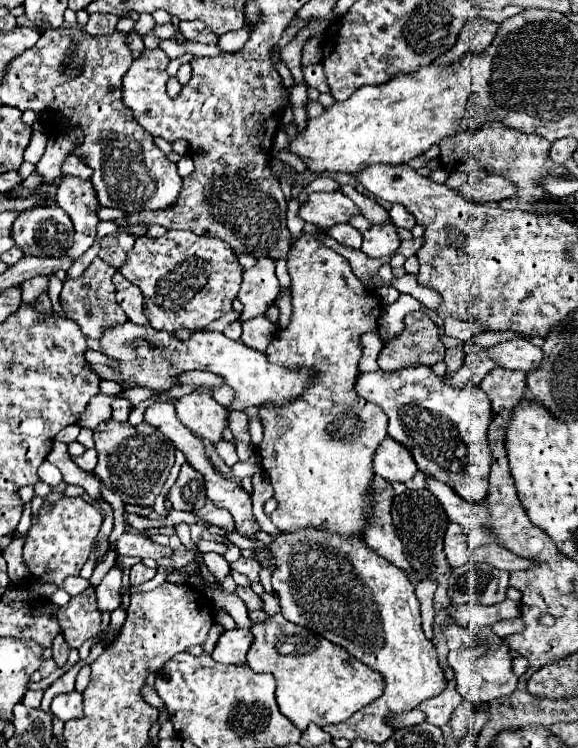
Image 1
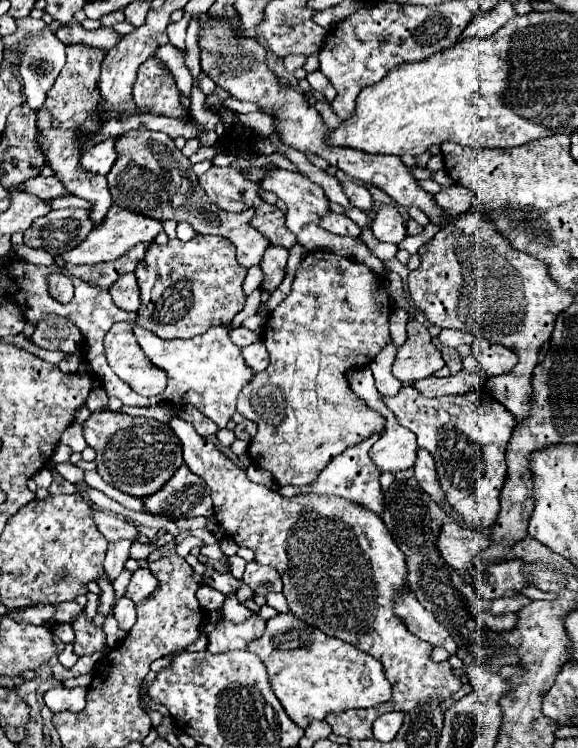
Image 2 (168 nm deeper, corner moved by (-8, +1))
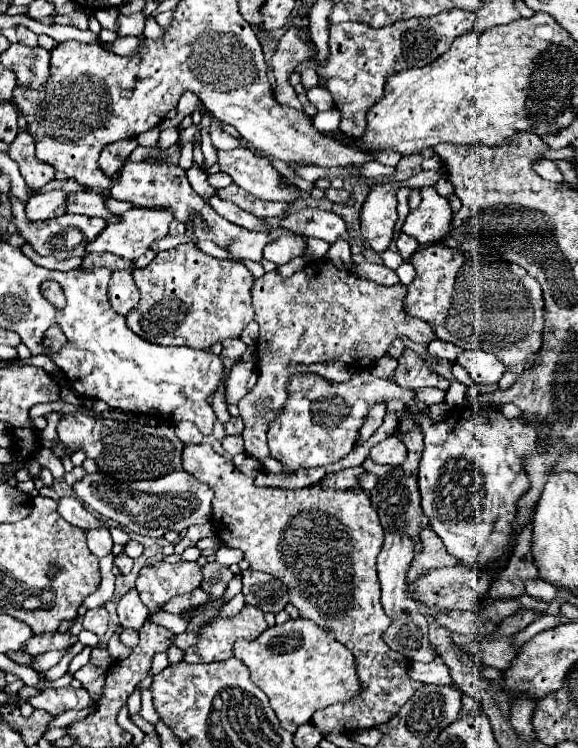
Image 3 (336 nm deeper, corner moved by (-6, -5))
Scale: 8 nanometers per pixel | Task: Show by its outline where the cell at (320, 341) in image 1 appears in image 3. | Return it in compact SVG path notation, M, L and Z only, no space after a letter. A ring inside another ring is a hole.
M310 260L304 270L292 274L290 278L284 278L278 272L266 272L254 282L254 320L260 326L260 338L254 352L260 376L256 386L238 402L238 410L246 424L242 432L246 454L256 458L266 472L284 476L294 474L270 456L266 436L272 418L280 416L290 396L290 364L374 364L400 336L408 336L414 342L424 344L434 338L434 332L426 322L404 314L404 296L406 286L402 284L380 286L352 274L350 270L336 268L328 260Z

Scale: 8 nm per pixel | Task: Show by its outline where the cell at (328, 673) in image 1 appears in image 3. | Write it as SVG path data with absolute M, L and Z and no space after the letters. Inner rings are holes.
M296 618L282 626L272 626L256 640L238 640L234 656L242 658L252 674L252 682L262 688L280 724L288 732L296 732L300 724L310 722L316 710L336 702L348 702L362 692L356 672L356 658L344 644L322 632L314 622Z

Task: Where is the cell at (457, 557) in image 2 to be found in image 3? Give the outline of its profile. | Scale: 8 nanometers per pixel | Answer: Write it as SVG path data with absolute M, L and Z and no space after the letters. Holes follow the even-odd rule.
M424 528L420 532L420 540L424 544L424 550L422 550L422 554L418 558L412 560L412 566L410 566L410 572L408 572L410 582L418 580L420 576L428 574L434 568L444 568L444 566L456 566L458 564L458 558L448 554L446 546L434 534L432 528Z

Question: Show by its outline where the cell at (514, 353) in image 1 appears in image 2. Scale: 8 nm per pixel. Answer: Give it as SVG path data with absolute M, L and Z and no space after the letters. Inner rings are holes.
M476 340L472 344L472 354L476 356L478 366L484 370L488 378L510 372L518 362L518 356L514 350L500 344L492 344L488 340Z

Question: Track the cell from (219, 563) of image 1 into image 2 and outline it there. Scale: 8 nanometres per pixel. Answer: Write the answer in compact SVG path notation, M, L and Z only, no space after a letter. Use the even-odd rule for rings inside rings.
M186 536L178 546L176 546L176 554L180 558L186 558L188 552L194 548L194 546L204 546L204 542L200 538L194 538L194 536Z

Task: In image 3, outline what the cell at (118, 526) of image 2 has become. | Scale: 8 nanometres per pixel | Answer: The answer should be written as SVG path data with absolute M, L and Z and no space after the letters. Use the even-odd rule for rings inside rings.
M60 498L58 502L58 512L64 520L68 520L72 526L84 528L84 530L92 530L92 528L102 528L108 524L100 518L96 518L92 512L88 512L80 500L76 498Z

